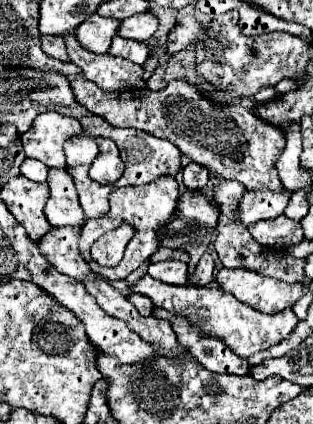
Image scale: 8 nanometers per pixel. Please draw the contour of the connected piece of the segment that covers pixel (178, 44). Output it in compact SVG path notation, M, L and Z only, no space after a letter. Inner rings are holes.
M182 17L182 19L178 19L178 23L168 33L168 41L166 41L168 55L174 55L174 53L186 49L202 33L204 33L204 29L202 29L202 25L194 17Z

